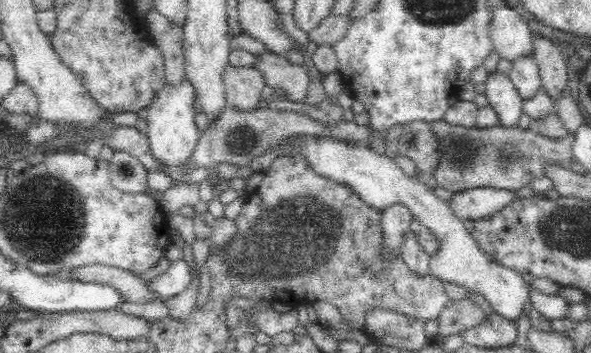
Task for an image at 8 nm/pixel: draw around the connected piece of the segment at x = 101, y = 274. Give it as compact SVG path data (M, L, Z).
M101 264L83 266L73 271L72 278L78 279L80 282L109 286L125 302L134 302L136 304L166 302L166 299L162 299L162 296L152 289L148 281L138 277L133 272L113 266Z

